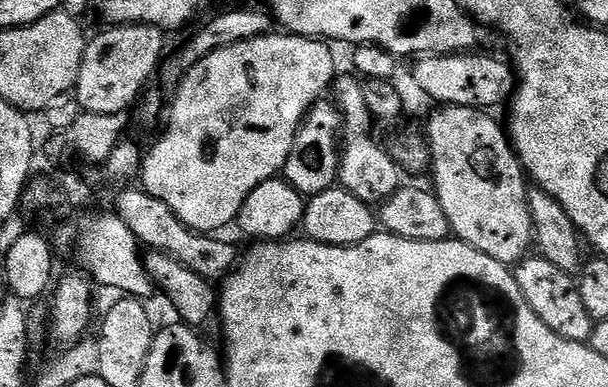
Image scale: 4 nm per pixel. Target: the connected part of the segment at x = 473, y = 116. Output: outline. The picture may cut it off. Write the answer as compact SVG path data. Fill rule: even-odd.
M439 106L430 115L424 134L430 148L430 161L434 184L432 190L438 196L440 209L448 216L453 238L488 253L496 261L507 265L527 258L534 242L534 222L528 198L528 179L522 170L507 132L485 110L466 107Z

